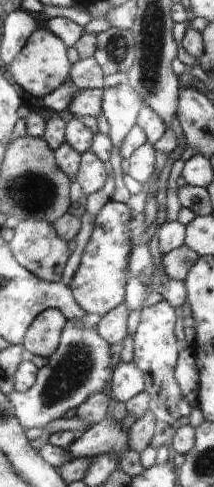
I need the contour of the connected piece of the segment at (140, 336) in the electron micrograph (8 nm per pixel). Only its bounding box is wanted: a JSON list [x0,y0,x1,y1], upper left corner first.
[132,300,194,450]

